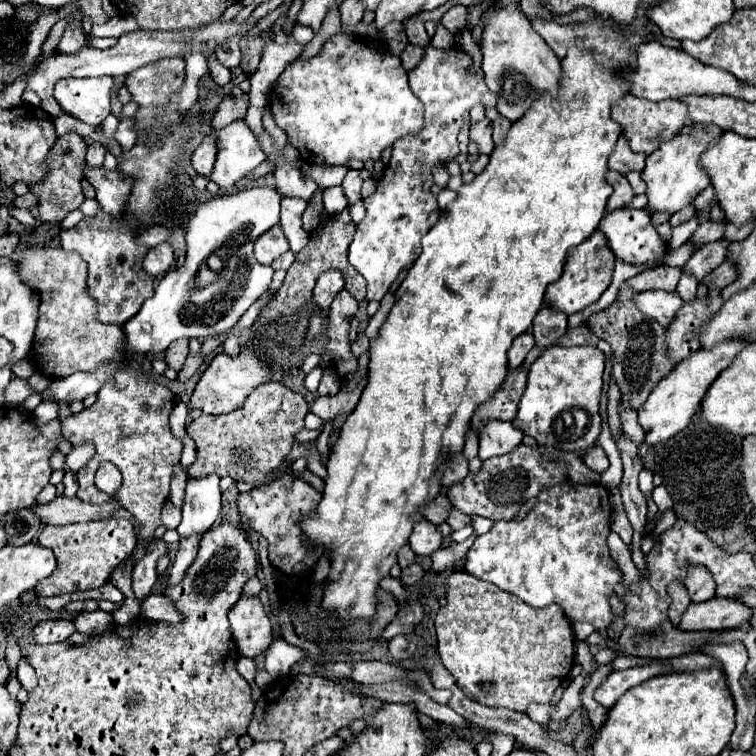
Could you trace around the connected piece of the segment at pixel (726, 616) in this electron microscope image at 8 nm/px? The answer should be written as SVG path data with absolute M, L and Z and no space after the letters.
M712 598L708 602L692 602L682 614L680 630L726 630L740 628L750 620L750 608L734 598Z

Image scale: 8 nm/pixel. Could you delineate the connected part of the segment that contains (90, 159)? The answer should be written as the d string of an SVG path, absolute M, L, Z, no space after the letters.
M92 144L88 148L88 154L86 154L86 166L88 168L102 168L104 154L106 154L106 150L100 144Z

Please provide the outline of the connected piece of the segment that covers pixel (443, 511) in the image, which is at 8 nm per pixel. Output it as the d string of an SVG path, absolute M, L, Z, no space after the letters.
M438 498L438 500L432 500L432 502L428 502L428 504L424 504L422 508L418 508L418 512L426 518L426 520L430 520L432 524L442 524L446 518L448 518L448 510L452 508L452 504L450 504L450 500L448 498Z

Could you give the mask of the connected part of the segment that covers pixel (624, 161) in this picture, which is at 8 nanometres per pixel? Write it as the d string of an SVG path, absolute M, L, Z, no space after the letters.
M620 136L612 156L608 158L608 168L616 170L620 174L628 174L632 170L640 170L642 172L644 170L644 160L646 160L646 156L632 152L628 142L626 142L626 138Z

